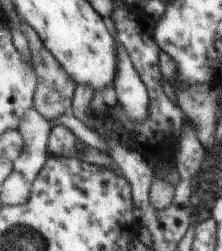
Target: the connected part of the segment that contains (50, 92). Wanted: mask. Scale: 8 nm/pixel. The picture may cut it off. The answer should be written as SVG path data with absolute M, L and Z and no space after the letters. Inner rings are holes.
M19 21L19 29L27 38L36 73L33 106L43 117L53 121L70 112L77 83L27 22Z

